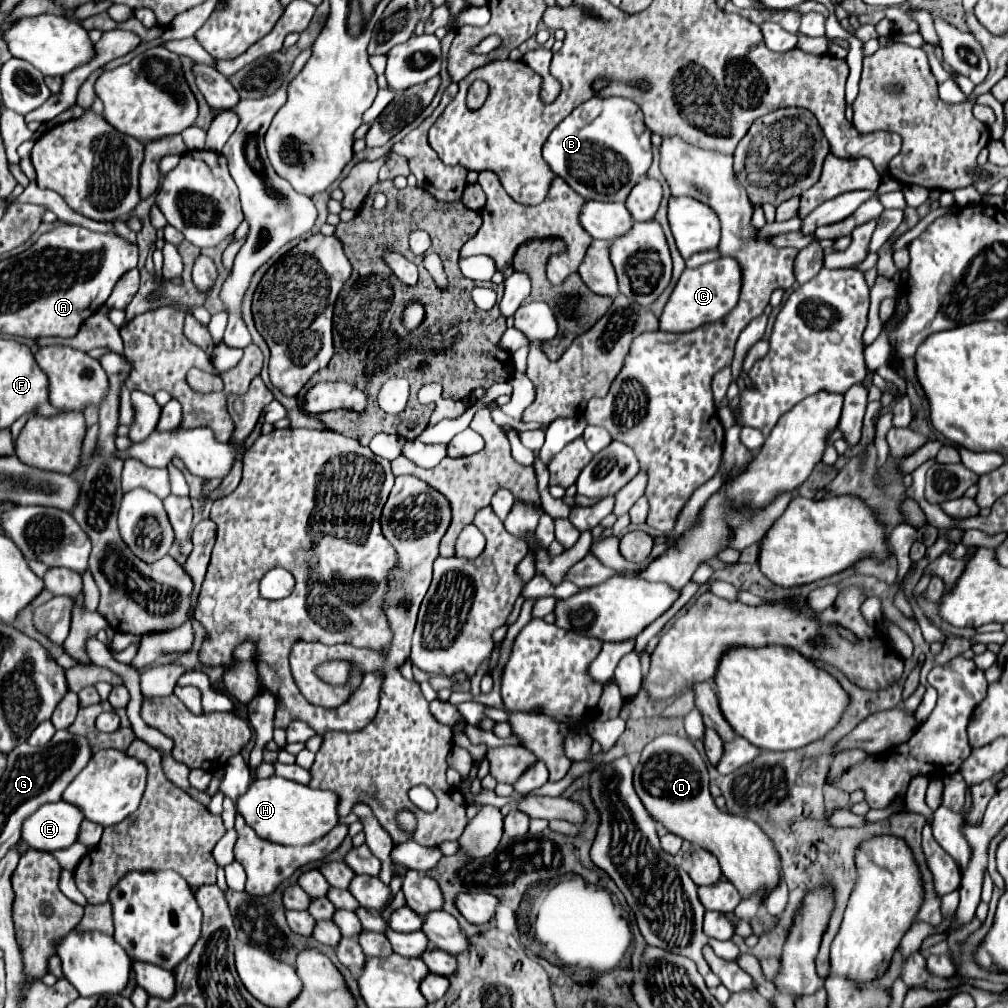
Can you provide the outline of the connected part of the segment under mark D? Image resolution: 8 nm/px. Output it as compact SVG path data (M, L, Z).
M677 734L655 736L641 752L641 760L635 766L633 786L655 822L681 840L697 844L717 856L723 876L743 898L751 896L761 886L767 886L769 892L777 886L781 878L781 860L777 860L773 842L753 820L731 816L715 806L709 794L705 760L687 738Z

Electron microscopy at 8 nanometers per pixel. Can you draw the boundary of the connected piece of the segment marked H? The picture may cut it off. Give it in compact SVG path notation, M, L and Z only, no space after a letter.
M279 776L253 780L249 790L237 798L237 814L245 818L245 822L257 832L259 838L287 846L315 842L317 838L323 838L333 826L337 826L339 820L337 796L333 796L329 790L313 790Z

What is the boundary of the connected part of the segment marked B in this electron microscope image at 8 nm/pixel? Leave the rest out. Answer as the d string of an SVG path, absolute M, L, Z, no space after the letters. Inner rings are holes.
M593 96L589 102L575 108L547 138L543 146L543 158L551 172L563 178L577 194L585 200L601 202L625 202L629 190L647 174L651 166L651 132L643 122L643 112L635 102L627 98L599 98Z

